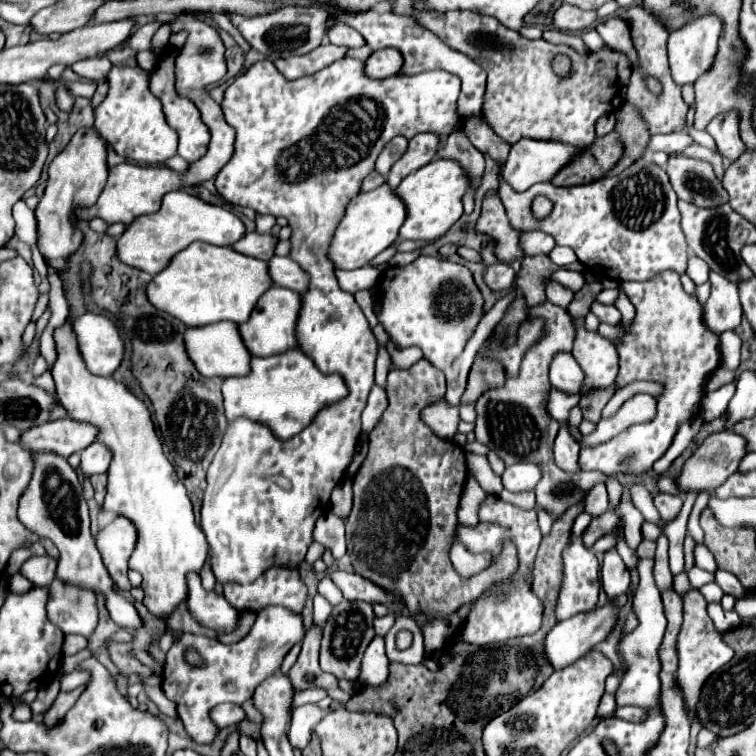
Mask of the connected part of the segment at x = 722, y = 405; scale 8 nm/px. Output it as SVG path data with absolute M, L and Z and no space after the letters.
M732 382L712 393L706 393L700 403L700 411L704 421L712 421L712 419L721 416L726 411L728 403L735 394L735 391L736 385Z

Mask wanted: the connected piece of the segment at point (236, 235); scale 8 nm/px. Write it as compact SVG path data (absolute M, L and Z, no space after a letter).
M172 191L164 195L162 207L156 213L138 217L132 225L128 225L124 235L118 239L118 253L124 263L156 275L172 261L176 253L194 241L204 241L210 245L234 245L240 237L244 237L244 233L244 223L224 207L210 205L186 191Z

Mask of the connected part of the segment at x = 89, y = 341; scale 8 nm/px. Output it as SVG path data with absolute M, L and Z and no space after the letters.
M86 313L76 317L74 331L84 363L94 375L112 375L120 367L124 359L124 341L112 319Z

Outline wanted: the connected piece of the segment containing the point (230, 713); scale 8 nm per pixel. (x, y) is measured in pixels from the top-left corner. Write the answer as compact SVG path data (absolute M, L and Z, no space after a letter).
M224 703L224 705L218 705L216 709L212 709L212 721L216 721L216 725L220 729L224 727L232 727L232 725L238 725L246 719L246 713L240 705L232 705L232 703Z

